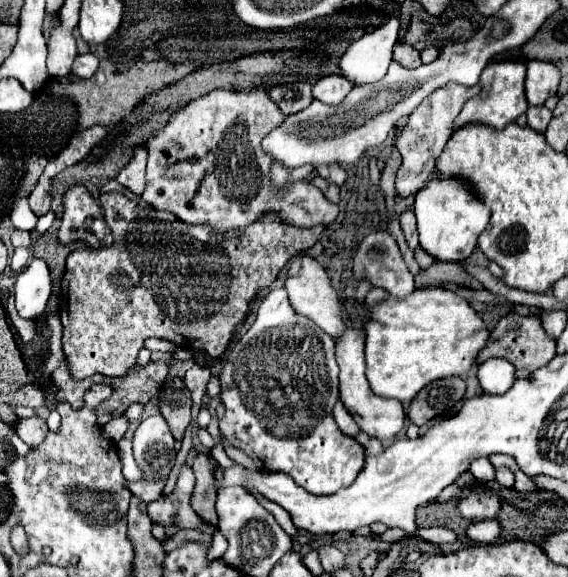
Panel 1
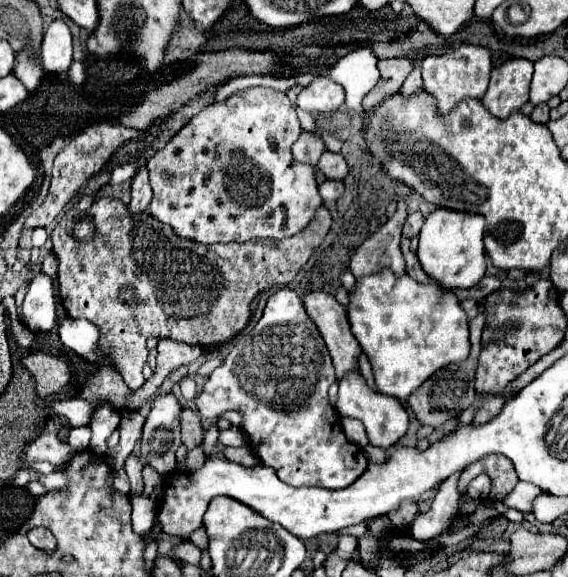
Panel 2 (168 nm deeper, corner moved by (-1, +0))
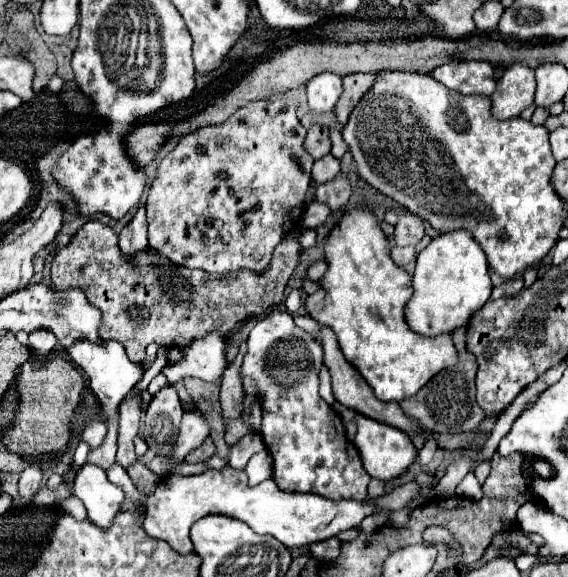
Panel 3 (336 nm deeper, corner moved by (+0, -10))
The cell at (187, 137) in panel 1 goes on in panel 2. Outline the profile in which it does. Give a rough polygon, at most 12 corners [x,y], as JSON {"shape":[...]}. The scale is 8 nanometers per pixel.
{"shape":[[288,96],[206,106],[148,160],[150,216],[206,246],[322,206]]}

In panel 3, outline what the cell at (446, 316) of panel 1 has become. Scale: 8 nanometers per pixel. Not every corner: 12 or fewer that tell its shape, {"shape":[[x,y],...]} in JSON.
{"shape":[[369,210],[325,246],[307,312],[375,396],[401,402],[457,364],[405,320],[409,274]]}

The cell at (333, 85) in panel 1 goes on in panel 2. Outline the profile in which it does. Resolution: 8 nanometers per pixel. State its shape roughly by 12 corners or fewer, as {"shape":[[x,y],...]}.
{"shape":[[326,76],[314,78],[298,106],[310,114],[334,112],[344,90]]}

